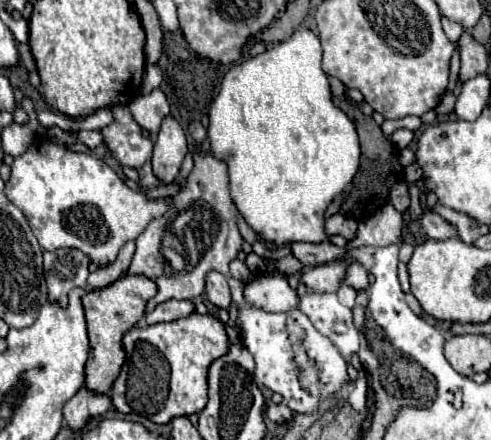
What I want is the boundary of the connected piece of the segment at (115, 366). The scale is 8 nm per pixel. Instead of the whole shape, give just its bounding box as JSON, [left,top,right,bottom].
[83,274,157,394]

